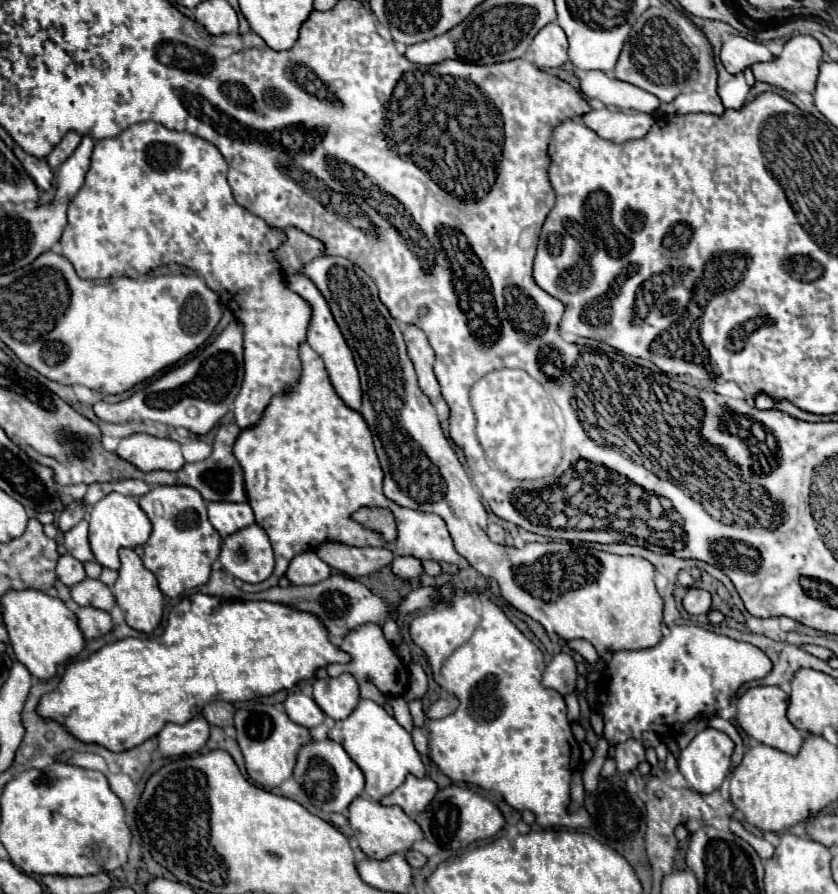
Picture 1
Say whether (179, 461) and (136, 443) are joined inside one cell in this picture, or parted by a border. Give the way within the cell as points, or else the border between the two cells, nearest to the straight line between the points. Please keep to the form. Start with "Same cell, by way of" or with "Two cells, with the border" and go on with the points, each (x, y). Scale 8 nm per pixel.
Same cell, by way of (156, 447)

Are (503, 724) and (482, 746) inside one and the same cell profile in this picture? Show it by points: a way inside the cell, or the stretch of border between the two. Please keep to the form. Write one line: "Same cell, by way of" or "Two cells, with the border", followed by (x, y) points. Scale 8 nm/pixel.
Same cell, by way of (485, 741)

